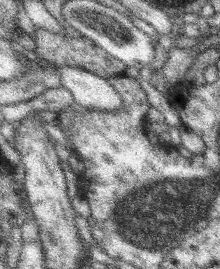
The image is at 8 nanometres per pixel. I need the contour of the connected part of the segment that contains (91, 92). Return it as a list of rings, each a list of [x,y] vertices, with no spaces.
[[[59,66],[60,86],[71,93],[74,104],[87,110],[117,110],[121,108],[121,95],[109,79],[97,76],[75,66]]]

